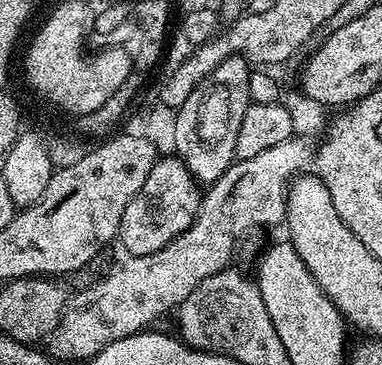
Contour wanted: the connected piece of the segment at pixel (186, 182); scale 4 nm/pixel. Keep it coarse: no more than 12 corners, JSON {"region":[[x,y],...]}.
{"region":[[157,158],[126,205],[118,243],[158,253],[196,220],[201,184]]}

